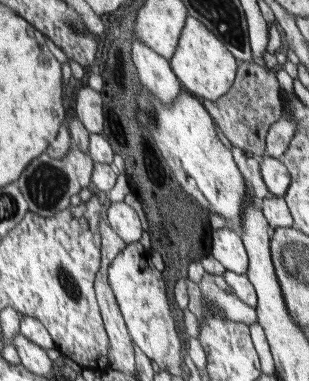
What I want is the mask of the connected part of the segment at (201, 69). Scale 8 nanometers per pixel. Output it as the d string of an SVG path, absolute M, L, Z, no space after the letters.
M187 16L181 36L177 38L177 50L171 56L169 64L177 80L181 82L183 90L187 90L191 96L205 98L205 100L219 100L233 86L239 62L227 50L227 46L213 32L209 32L209 28L205 28L205 24L201 24L193 16Z

